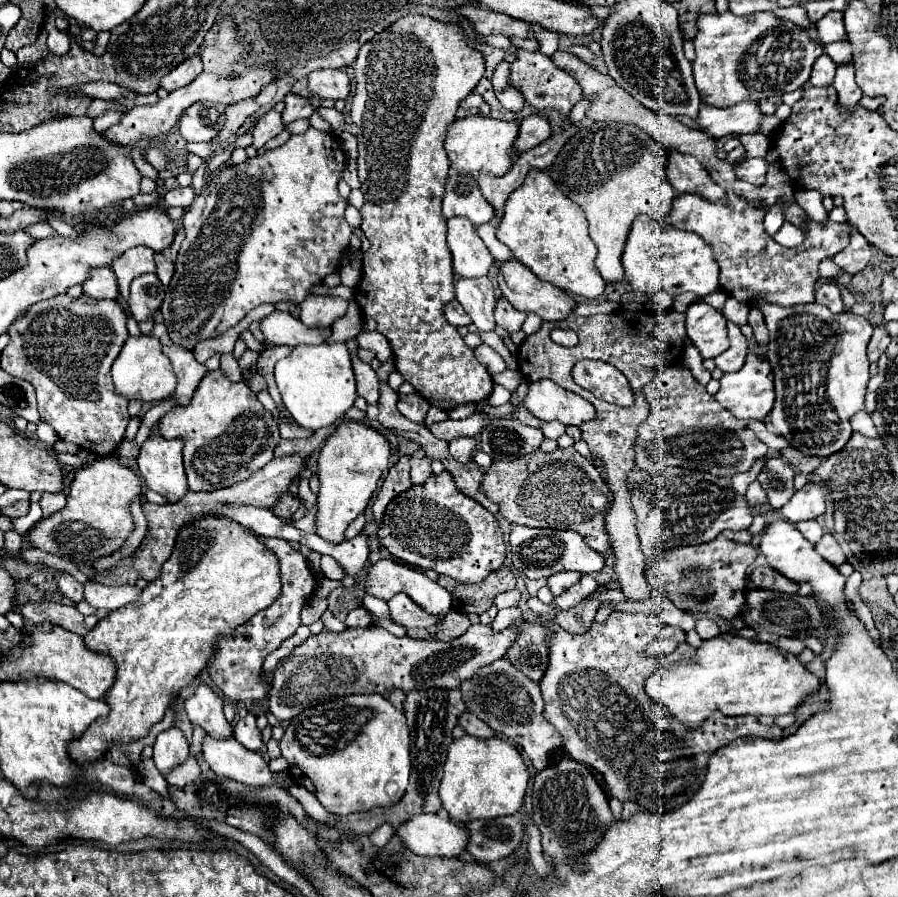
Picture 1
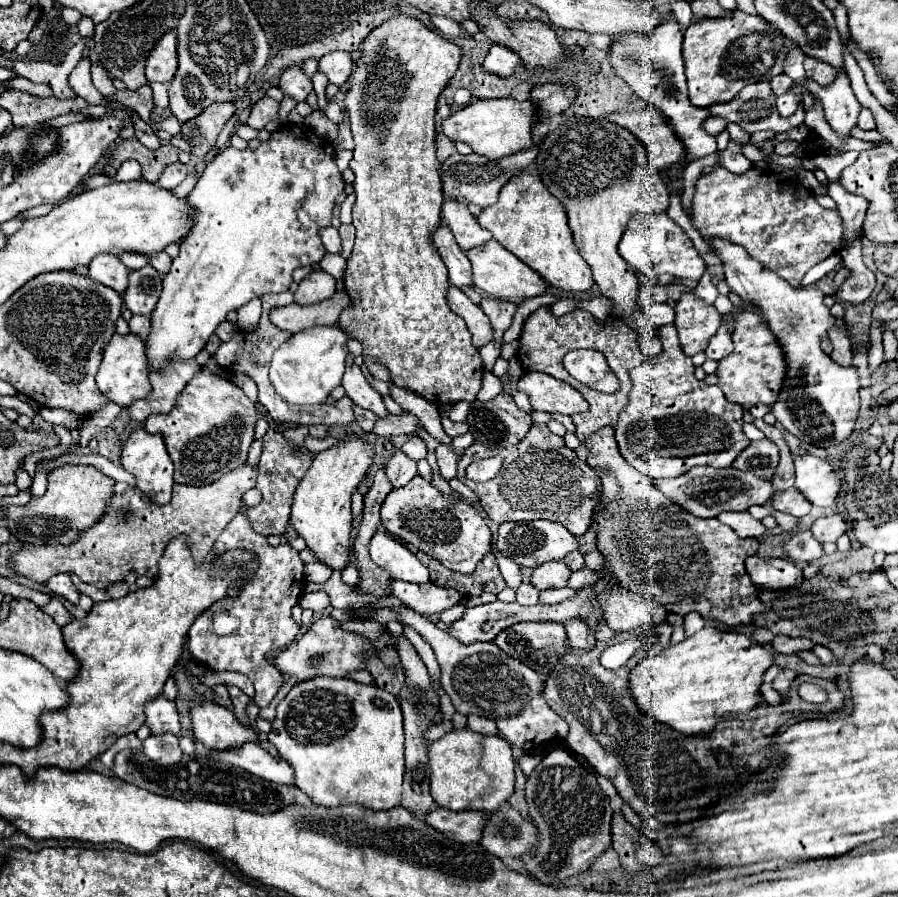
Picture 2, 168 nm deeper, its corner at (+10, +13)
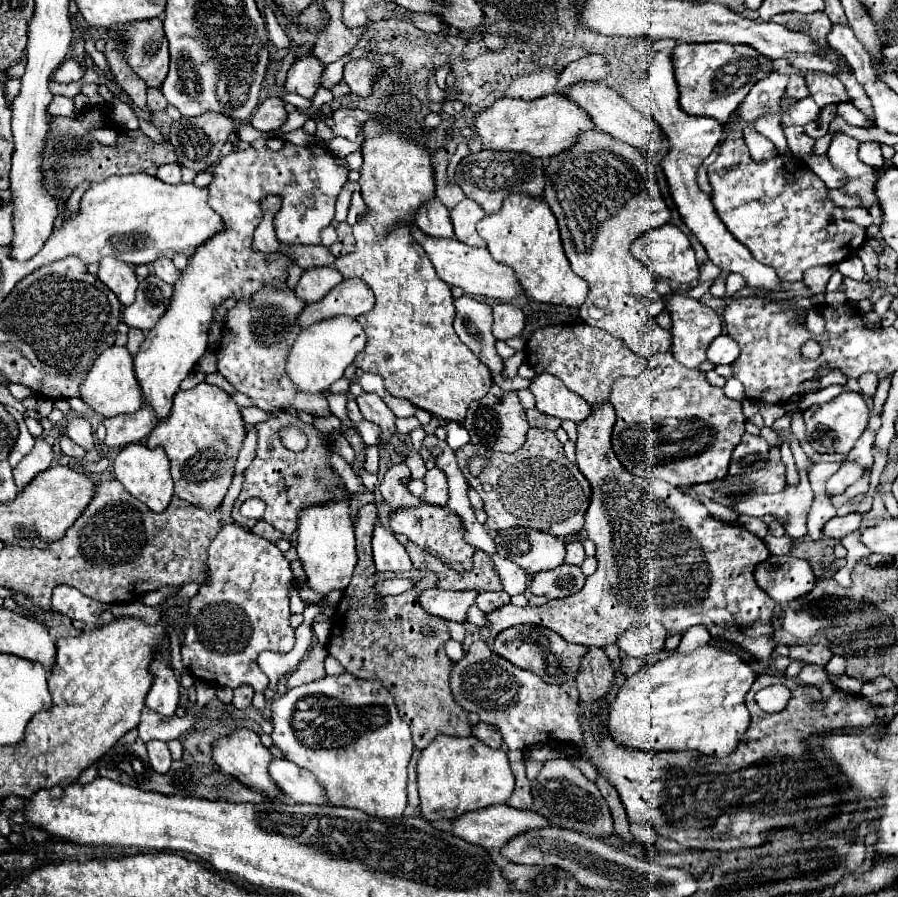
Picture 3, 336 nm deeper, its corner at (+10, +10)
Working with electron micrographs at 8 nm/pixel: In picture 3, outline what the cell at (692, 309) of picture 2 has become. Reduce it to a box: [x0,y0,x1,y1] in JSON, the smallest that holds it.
[667,295,721,367]

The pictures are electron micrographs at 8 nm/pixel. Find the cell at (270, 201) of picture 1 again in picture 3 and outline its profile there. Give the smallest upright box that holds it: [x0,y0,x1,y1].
[135,141,347,419]

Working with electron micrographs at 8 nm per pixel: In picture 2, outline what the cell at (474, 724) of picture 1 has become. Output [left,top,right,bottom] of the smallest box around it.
[467,714,497,736]

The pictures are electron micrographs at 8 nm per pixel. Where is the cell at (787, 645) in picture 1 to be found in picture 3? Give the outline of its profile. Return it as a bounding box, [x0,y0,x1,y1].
[789,643,833,667]

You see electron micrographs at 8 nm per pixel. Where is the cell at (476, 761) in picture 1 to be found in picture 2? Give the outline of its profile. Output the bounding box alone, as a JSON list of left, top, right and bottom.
[429,730,515,812]

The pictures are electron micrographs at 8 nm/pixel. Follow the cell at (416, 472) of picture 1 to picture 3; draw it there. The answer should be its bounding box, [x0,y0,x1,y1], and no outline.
[379,463,421,509]

